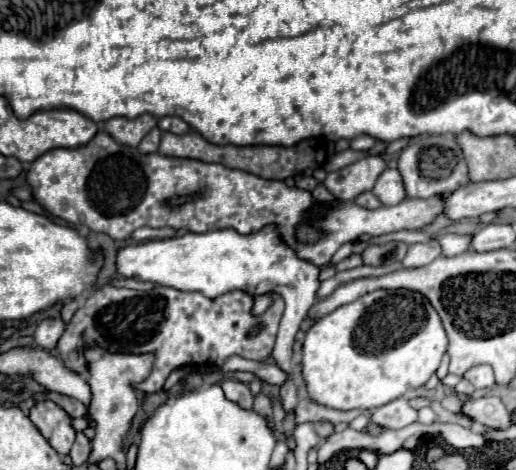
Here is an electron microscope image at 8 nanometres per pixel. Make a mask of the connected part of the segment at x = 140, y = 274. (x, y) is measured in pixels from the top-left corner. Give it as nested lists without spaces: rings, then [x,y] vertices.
[[[266,224],[252,234],[240,234],[232,228],[224,228],[204,234],[188,232],[182,238],[170,240],[150,240],[144,244],[122,248],[118,252],[116,264],[118,272],[126,278],[154,282],[186,292],[200,292],[208,298],[216,298],[234,290],[244,290],[248,294],[280,294],[284,298],[285,310],[280,320],[276,350],[272,352],[272,358],[282,370],[288,370],[288,374],[292,374],[290,358],[294,336],[308,310],[312,308],[312,302],[316,302],[316,290],[320,286],[320,266],[298,258],[296,252],[282,240],[276,226]]]

